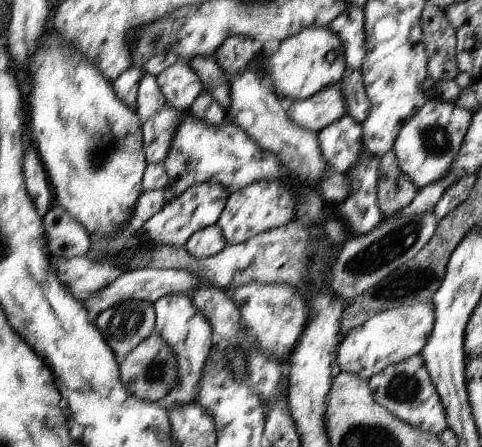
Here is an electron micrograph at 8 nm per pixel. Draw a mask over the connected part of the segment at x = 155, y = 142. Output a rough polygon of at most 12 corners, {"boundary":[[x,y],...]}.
{"boundary":[[166,105],[143,121],[147,164],[167,159],[185,114]]}

